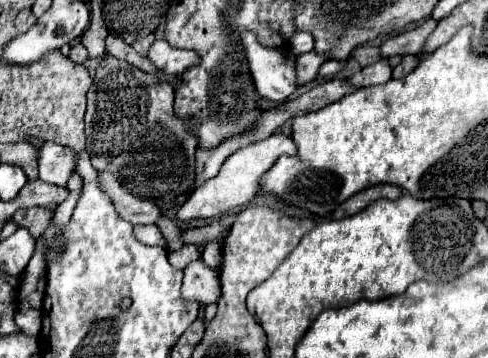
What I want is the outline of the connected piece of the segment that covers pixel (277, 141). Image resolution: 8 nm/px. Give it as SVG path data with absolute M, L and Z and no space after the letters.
M273 134L261 142L255 142L251 146L245 146L245 148L239 148L235 154L231 154L219 174L207 182L203 182L199 188L195 188L189 198L185 200L185 204L179 208L177 216L179 220L191 220L191 218L217 218L225 212L231 212L235 208L241 208L243 204L251 202L259 190L261 190L261 178L265 176L265 172L279 160L279 156L295 156L297 154L297 148L295 148L295 142L285 136L285 134Z

